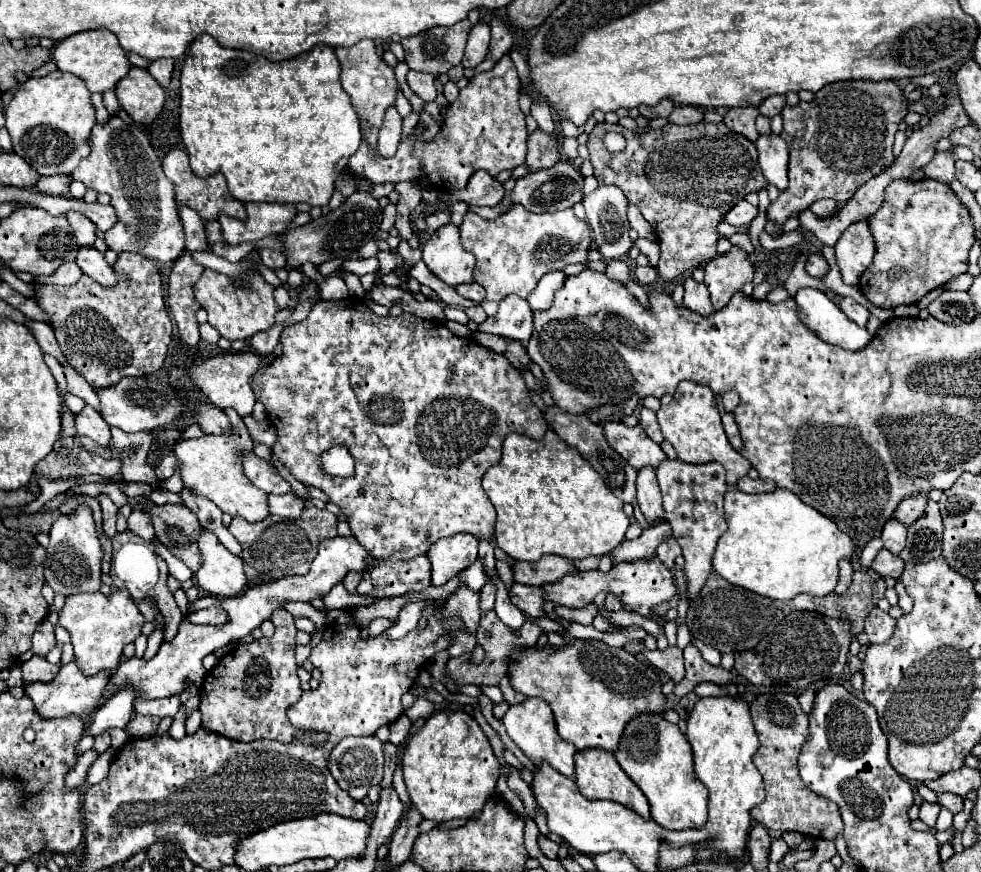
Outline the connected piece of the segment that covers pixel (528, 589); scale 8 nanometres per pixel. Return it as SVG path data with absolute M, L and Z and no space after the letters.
M514 582L510 588L510 600L514 606L518 606L524 614L532 616L532 618L540 618L544 616L544 592L542 586L526 586L526 584L518 584Z

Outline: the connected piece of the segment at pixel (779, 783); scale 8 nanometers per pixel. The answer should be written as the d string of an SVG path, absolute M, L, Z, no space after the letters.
M764 692L752 700L750 714L762 742L762 748L754 756L754 764L764 776L766 786L764 802L750 810L752 818L760 822L766 830L788 830L828 840L840 838L844 826L838 814L838 806L832 800L808 790L798 774L798 754L808 736L808 714L802 712L798 698L786 692Z

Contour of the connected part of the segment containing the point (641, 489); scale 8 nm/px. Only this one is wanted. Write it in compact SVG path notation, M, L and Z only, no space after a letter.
M642 468L638 474L638 506L648 520L648 524L656 524L664 520L664 508L662 508L662 496L656 482L656 474L650 468Z

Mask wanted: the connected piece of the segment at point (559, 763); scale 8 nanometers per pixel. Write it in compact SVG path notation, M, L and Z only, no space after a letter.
M526 698L522 704L510 706L510 710L502 718L502 724L506 726L508 736L516 742L516 746L534 764L548 762L552 768L556 768L560 774L564 774L568 778L574 774L574 754L576 754L576 748L558 736L554 714L552 714L550 706L544 700L540 700L540 698Z

